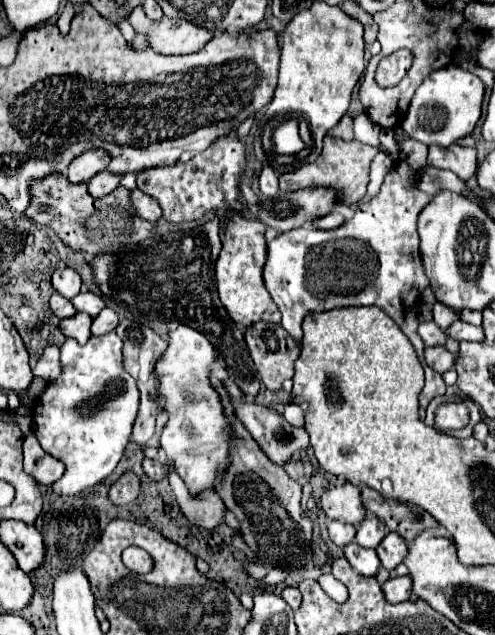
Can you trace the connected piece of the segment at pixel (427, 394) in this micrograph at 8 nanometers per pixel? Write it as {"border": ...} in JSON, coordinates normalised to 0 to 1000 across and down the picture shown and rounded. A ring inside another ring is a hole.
{"border":[[[861,573],[853,576],[857,580],[857,589],[861,589],[861,605],[848,617],[848,643],[861,643],[865,633],[877,627],[877,624],[889,624],[901,617],[901,605],[893,598],[893,592],[885,586],[877,586],[873,580],[865,580]]]}

